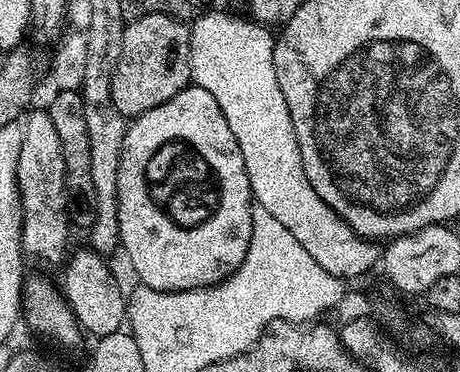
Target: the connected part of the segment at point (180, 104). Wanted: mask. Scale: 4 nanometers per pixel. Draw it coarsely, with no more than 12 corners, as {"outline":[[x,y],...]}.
{"outline":[[196,85],[126,126],[117,220],[160,291],[231,277],[239,141]]}

